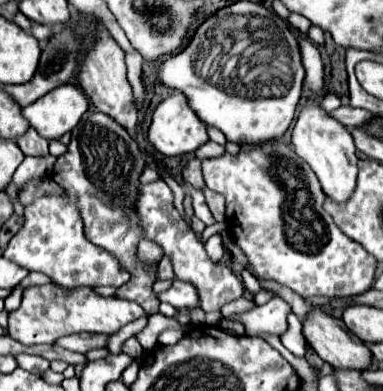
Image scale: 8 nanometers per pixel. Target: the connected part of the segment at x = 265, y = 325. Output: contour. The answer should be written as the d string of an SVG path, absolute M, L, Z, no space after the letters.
M274 297L266 305L242 313L242 317L240 315L232 315L232 317L240 319L246 325L248 335L260 337L262 333L270 333L282 337L288 331L288 321L286 321L288 313L290 313L290 305L284 299Z

